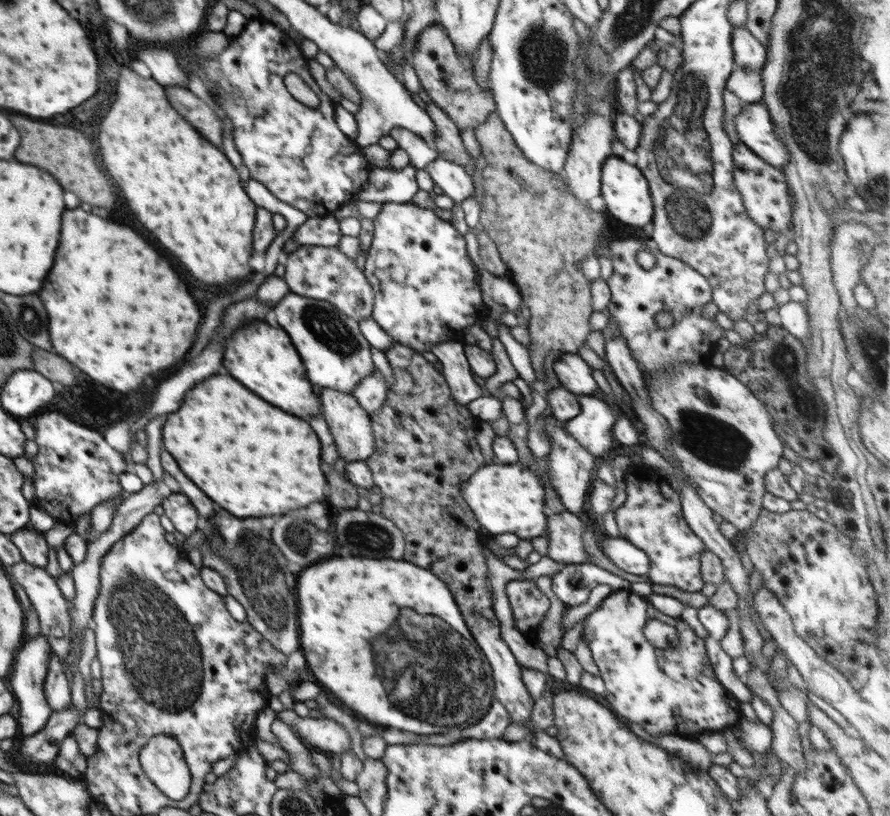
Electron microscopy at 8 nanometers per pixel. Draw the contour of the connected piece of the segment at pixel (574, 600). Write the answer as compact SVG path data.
M592 563L565 565L560 572L552 576L552 591L562 601L562 603L574 607L584 604L590 597L590 592L599 584L609 584L613 591L620 589L630 589L631 583L624 578L620 578L599 566Z

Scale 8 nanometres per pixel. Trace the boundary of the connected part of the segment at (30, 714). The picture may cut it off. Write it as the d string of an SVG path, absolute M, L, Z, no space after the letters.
M40 632L39 635L22 643L22 646L16 653L12 671L6 679L10 680L10 686L12 686L10 691L17 699L18 706L20 706L20 717L16 719L19 722L18 734L25 738L38 734L53 713L44 694L44 683L48 674L49 660L52 653L53 650L50 643Z

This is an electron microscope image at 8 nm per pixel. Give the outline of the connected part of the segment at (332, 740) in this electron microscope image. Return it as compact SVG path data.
M294 709L277 712L276 719L294 726L298 738L310 749L324 752L329 756L352 751L348 732L334 719L315 713L308 717L300 717Z

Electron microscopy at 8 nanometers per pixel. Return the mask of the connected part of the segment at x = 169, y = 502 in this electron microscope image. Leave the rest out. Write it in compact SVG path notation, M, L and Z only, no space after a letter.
M169 493L161 505L176 531L188 537L196 532L199 514L186 496L179 493Z

